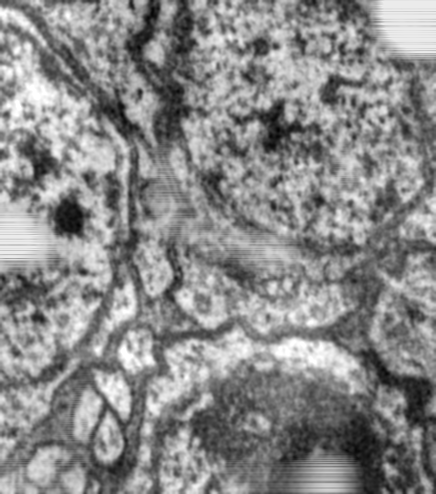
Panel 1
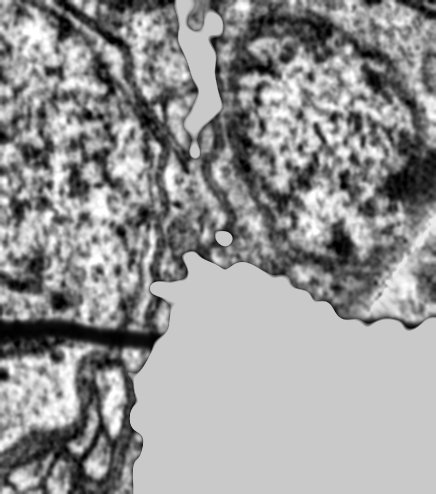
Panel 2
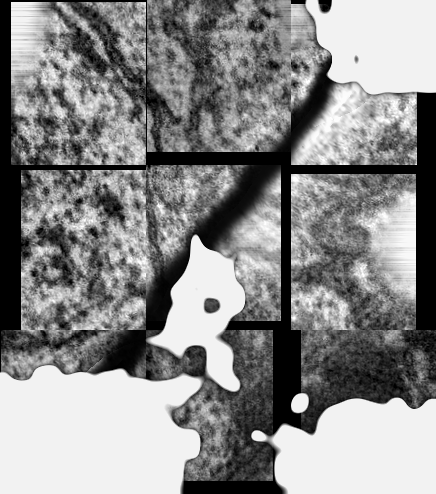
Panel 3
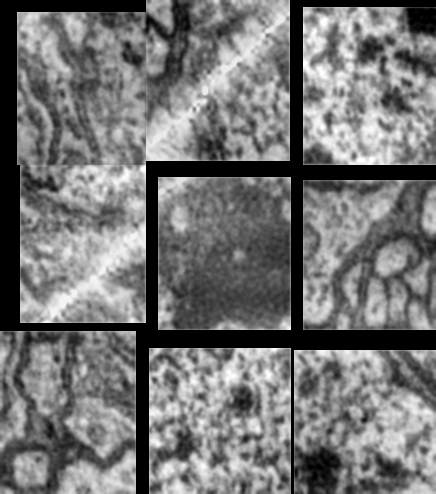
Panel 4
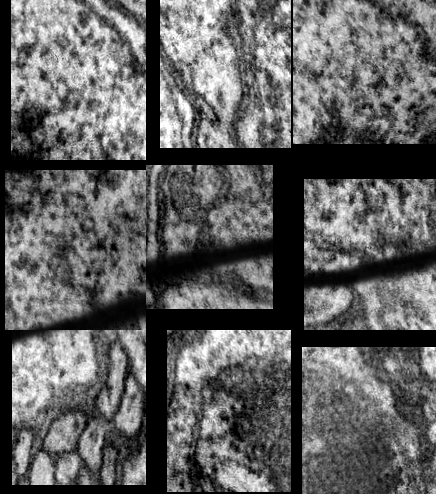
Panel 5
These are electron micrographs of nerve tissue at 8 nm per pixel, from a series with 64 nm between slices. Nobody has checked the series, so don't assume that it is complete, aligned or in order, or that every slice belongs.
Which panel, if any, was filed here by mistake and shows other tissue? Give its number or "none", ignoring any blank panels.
none

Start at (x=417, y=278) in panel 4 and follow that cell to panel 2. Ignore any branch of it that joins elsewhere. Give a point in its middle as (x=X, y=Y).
(x=60, y=482)

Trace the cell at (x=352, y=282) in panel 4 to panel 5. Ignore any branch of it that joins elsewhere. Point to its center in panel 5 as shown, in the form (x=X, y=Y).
(x=21, y=453)

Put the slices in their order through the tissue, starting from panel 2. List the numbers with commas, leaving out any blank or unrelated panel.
2, 5, 3, 1, 4

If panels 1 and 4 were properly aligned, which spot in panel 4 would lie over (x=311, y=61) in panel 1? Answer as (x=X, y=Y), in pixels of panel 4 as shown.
(x=226, y=376)

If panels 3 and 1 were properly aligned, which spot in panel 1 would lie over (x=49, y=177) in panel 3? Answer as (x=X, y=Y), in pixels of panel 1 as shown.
(x=8, y=195)

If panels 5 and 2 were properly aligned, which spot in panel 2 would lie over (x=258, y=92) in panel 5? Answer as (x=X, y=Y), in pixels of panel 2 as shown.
(x=227, y=129)

